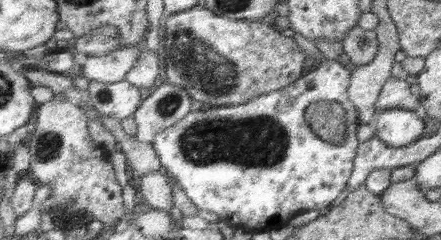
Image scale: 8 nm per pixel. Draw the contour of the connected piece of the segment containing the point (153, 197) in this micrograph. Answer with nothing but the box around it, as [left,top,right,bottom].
[136,172,173,212]

